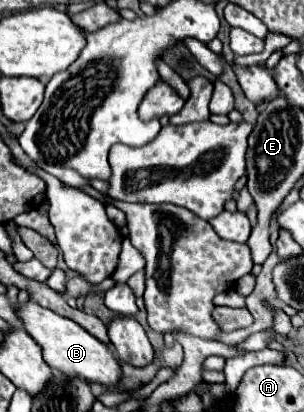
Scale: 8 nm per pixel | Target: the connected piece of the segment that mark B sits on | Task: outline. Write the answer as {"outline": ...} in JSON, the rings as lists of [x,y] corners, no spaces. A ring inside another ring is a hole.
{"outline":[[[31,300],[25,302],[23,306],[17,304],[17,312],[25,324],[25,330],[33,336],[33,340],[37,340],[37,344],[41,344],[45,362],[51,368],[55,368],[67,376],[77,376],[87,382],[97,382],[107,388],[113,388],[119,384],[119,380],[123,376],[119,358],[111,352],[111,348],[107,344],[97,340],[93,334],[89,334],[77,322],[73,322],[57,312],[51,312],[49,308],[43,308]]]}

